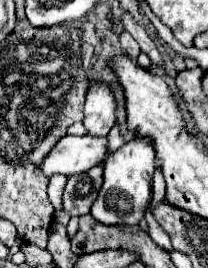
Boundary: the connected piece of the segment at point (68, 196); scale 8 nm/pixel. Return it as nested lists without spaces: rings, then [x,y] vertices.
[[[101,165],[89,169],[85,175],[69,177],[63,193],[63,211],[67,211],[71,217],[89,213],[89,207],[93,205],[93,199],[97,197],[101,183],[103,183]]]

